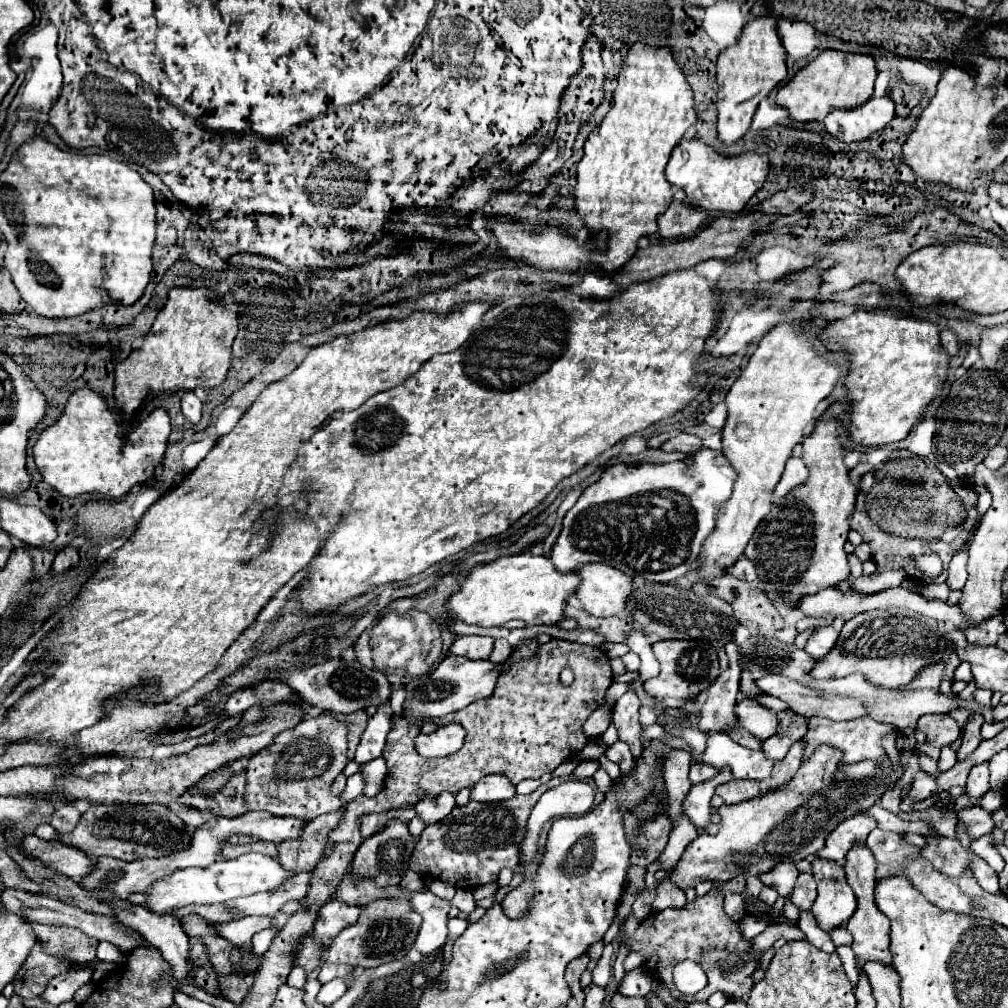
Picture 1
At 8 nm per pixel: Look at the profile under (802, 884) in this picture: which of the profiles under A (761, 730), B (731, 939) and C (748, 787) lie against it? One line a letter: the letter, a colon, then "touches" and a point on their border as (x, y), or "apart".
A: apart
B: apart
C: apart

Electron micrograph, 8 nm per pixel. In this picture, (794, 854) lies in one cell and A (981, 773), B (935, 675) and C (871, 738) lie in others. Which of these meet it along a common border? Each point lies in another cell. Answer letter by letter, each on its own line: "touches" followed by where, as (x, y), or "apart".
A: apart
B: apart
C: touches (840, 757)

